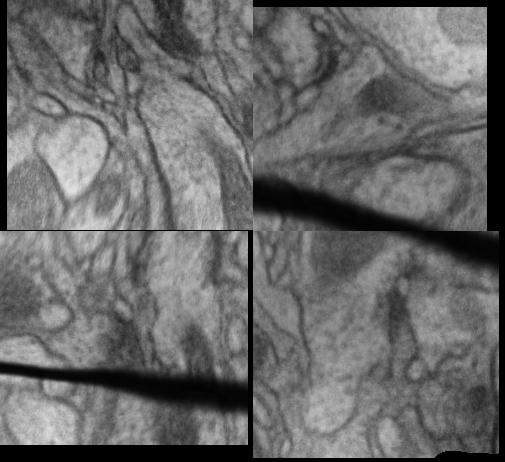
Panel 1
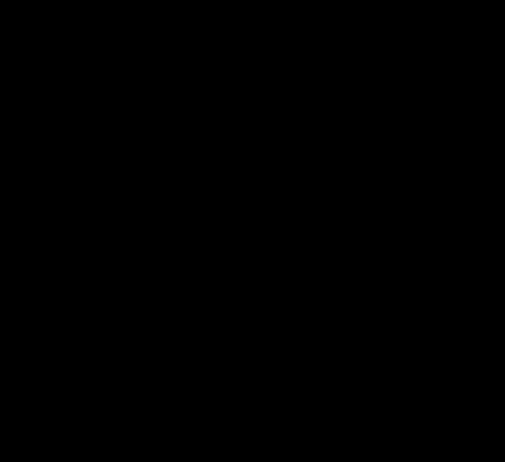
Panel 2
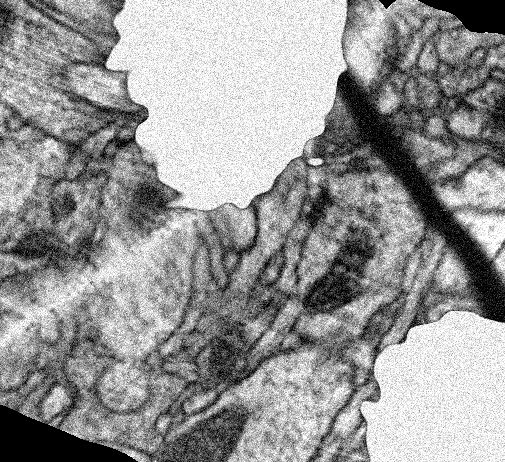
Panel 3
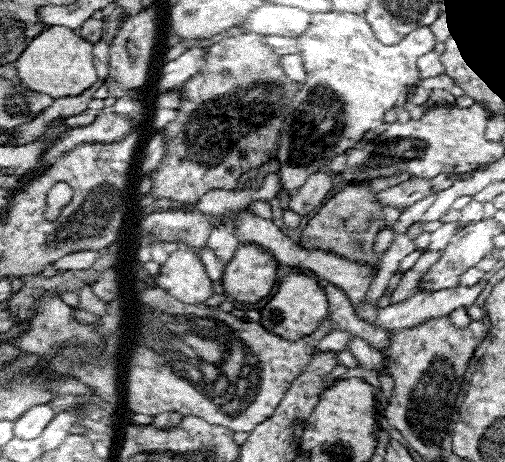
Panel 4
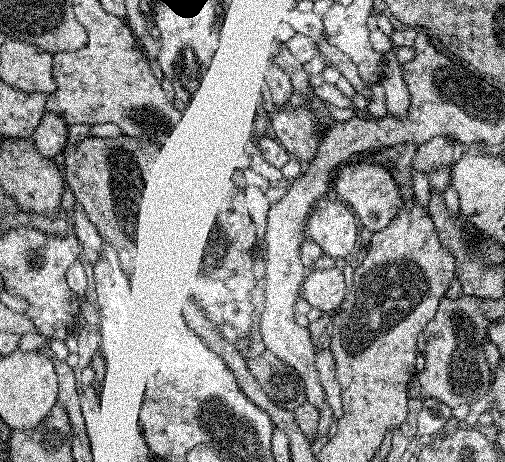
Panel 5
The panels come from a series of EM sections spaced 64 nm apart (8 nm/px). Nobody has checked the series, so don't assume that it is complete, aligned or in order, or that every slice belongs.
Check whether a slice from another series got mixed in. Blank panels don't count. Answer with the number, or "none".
none

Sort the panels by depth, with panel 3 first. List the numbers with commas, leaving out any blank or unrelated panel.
3, 1, 5, 4

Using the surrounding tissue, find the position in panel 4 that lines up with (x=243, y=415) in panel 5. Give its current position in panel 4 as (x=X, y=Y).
(x=110, y=223)

